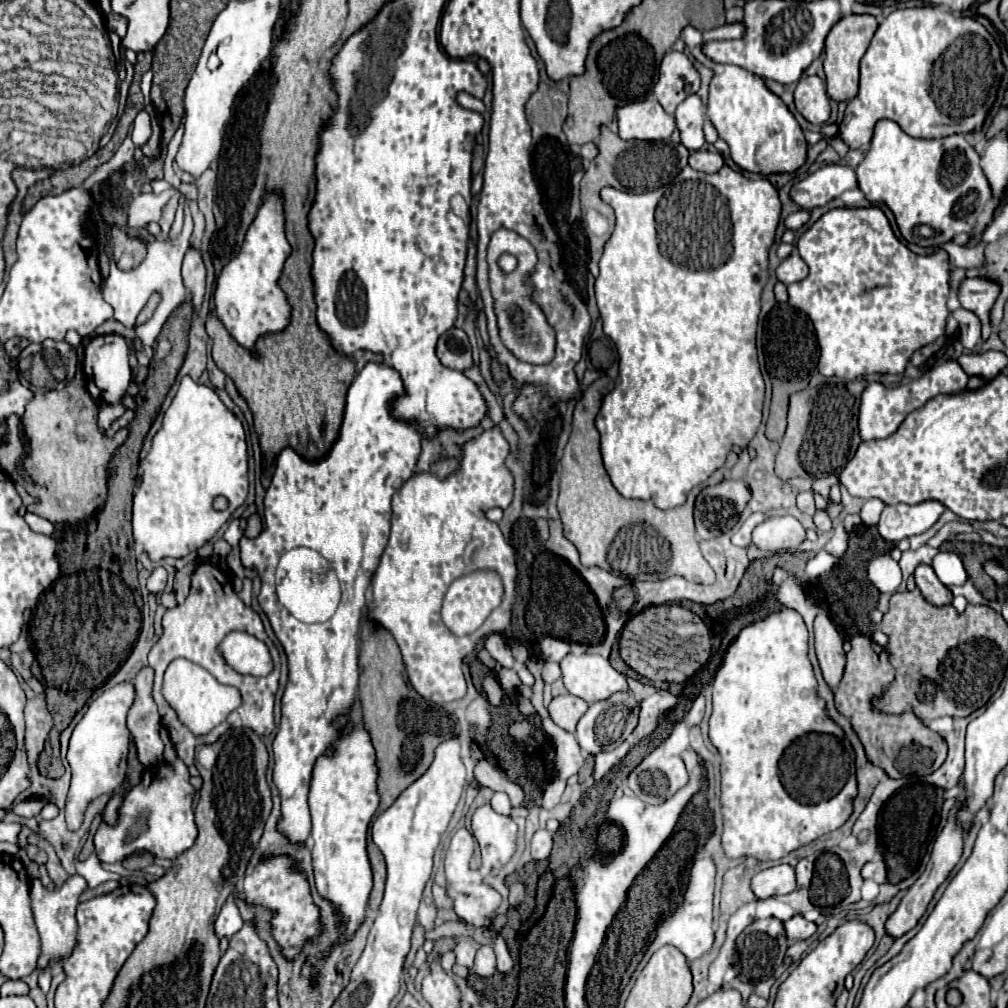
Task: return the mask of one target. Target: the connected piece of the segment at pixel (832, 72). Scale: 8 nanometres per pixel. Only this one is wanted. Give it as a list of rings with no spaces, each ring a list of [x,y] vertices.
[[[844,16],[828,34],[826,38],[826,60],[824,60],[824,72],[826,72],[826,84],[828,84],[828,96],[834,102],[850,102],[856,98],[858,80],[860,80],[860,60],[878,28],[878,22],[874,16]]]

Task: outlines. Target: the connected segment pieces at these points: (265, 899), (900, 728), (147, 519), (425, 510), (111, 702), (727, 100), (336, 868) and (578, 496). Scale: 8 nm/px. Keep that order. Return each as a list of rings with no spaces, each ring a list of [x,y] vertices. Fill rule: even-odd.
[[[280,856],[280,858],[272,858],[268,862],[256,864],[254,872],[246,874],[246,878],[242,880],[242,888],[238,888],[236,894],[240,894],[248,902],[268,906],[276,912],[276,916],[272,920],[272,932],[274,932],[276,940],[280,942],[280,946],[284,948],[284,954],[288,958],[294,958],[300,952],[300,944],[306,938],[320,934],[320,926],[316,920],[318,908],[312,902],[308,882],[300,872],[292,872],[290,864],[292,864],[292,860],[288,856]]]
[[[866,636],[852,638],[852,650],[846,654],[846,670],[844,676],[834,690],[836,708],[850,718],[860,742],[864,744],[866,756],[874,766],[880,766],[890,778],[906,778],[906,776],[926,776],[936,772],[946,760],[946,740],[924,726],[914,712],[902,714],[886,714],[876,710],[872,700],[882,696],[894,680],[894,666],[888,662],[886,650]]]
[[[184,376],[180,388],[164,414],[162,428],[152,440],[152,450],[142,460],[142,484],[134,494],[134,540],[144,546],[144,552],[152,562],[158,562],[166,556],[182,558],[190,552],[202,548],[214,534],[228,522],[232,512],[244,504],[248,496],[248,450],[246,434],[240,420],[224,406],[216,392],[208,386],[194,382],[190,376]],[[216,496],[226,496],[230,506],[222,512],[212,508]]]
[[[492,426],[490,430],[484,430],[476,440],[472,440],[468,460],[462,466],[462,476],[454,472],[440,480],[432,472],[414,472],[412,478],[408,478],[408,482],[392,498],[392,532],[380,558],[378,572],[374,572],[372,578],[372,600],[368,604],[368,612],[396,638],[412,688],[422,698],[434,704],[446,704],[464,698],[466,680],[462,674],[462,660],[474,650],[478,640],[486,638],[488,634],[504,632],[506,628],[510,628],[512,606],[516,602],[516,556],[514,548],[504,540],[498,524],[486,518],[486,510],[496,506],[506,508],[512,502],[514,476],[504,464],[508,452],[510,444],[504,438],[502,430],[498,426]],[[474,570],[496,570],[504,580],[504,600],[496,610],[492,610],[492,614],[474,634],[460,638],[444,626],[440,618],[440,606],[448,586],[456,578]]]
[[[120,682],[110,690],[104,690],[86,710],[84,718],[72,732],[66,760],[72,768],[72,782],[66,796],[66,824],[68,830],[78,830],[84,818],[86,808],[92,800],[102,794],[112,794],[126,778],[126,758],[128,758],[128,742],[130,730],[126,726],[126,716],[130,706],[136,700],[134,682]]]
[[[726,66],[722,72],[714,72],[708,92],[708,120],[714,124],[718,136],[730,146],[732,160],[748,172],[776,174],[794,172],[806,160],[806,138],[800,124],[782,102],[780,96],[770,92],[764,80],[740,66]],[[776,142],[776,146],[766,146]]]
[[[358,726],[348,732],[342,740],[338,740],[332,756],[320,756],[310,784],[310,816],[312,816],[312,866],[314,866],[314,882],[318,894],[332,902],[342,924],[342,934],[336,940],[338,946],[354,938],[354,932],[366,918],[366,902],[372,890],[372,868],[366,854],[366,830],[372,814],[378,808],[378,792],[376,792],[376,756],[374,746],[370,742],[370,734]]]
[[[588,388],[574,408],[572,434],[564,448],[560,472],[558,512],[564,524],[564,536],[578,548],[584,566],[600,566],[630,580],[662,580],[664,576],[678,574],[690,582],[712,584],[714,570],[698,548],[692,518],[700,488],[694,488],[688,500],[672,510],[660,510],[652,502],[624,498],[612,486],[602,464],[600,434],[594,424],[600,406],[602,394],[596,388]]]

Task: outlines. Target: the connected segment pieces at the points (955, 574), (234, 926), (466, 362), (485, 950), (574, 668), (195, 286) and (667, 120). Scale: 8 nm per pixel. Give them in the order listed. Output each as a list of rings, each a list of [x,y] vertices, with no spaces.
[[[938,552],[932,560],[934,572],[938,574],[938,578],[946,584],[964,584],[968,580],[968,574],[962,566],[962,560],[954,554],[954,552]]]
[[[230,898],[230,900],[226,900],[226,904],[222,906],[222,910],[220,910],[220,914],[218,914],[218,918],[216,918],[216,934],[222,938],[222,936],[226,936],[226,938],[230,938],[232,934],[236,934],[240,928],[242,928],[242,916],[240,916],[240,912],[238,912],[238,906],[236,906],[236,902]]]
[[[450,328],[438,338],[436,354],[440,362],[452,370],[466,370],[472,366],[470,342],[464,330],[460,328]]]
[[[480,946],[480,950],[476,952],[472,972],[478,974],[480,978],[488,978],[496,972],[496,956],[494,956],[492,946]]]
[[[568,654],[560,662],[564,686],[568,688],[568,692],[574,694],[574,696],[578,696],[578,698],[582,698],[582,700],[586,700],[586,702],[598,702],[598,700],[610,698],[614,692],[628,690],[626,678],[610,666],[609,659],[610,656],[602,658],[600,654],[578,654],[578,656],[576,654]]]
[[[188,250],[182,264],[182,278],[186,292],[190,296],[190,302],[194,306],[194,312],[200,312],[202,296],[204,296],[204,284],[206,284],[206,268],[202,262],[202,256],[198,250]]]
[[[644,100],[626,104],[616,112],[620,138],[624,140],[668,140],[676,128],[674,116],[666,114],[660,102]]]

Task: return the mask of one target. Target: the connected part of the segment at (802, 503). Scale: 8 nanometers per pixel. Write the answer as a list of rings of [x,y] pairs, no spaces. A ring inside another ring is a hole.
[[[800,492],[796,498],[796,506],[806,514],[814,514],[814,494],[812,492]]]

